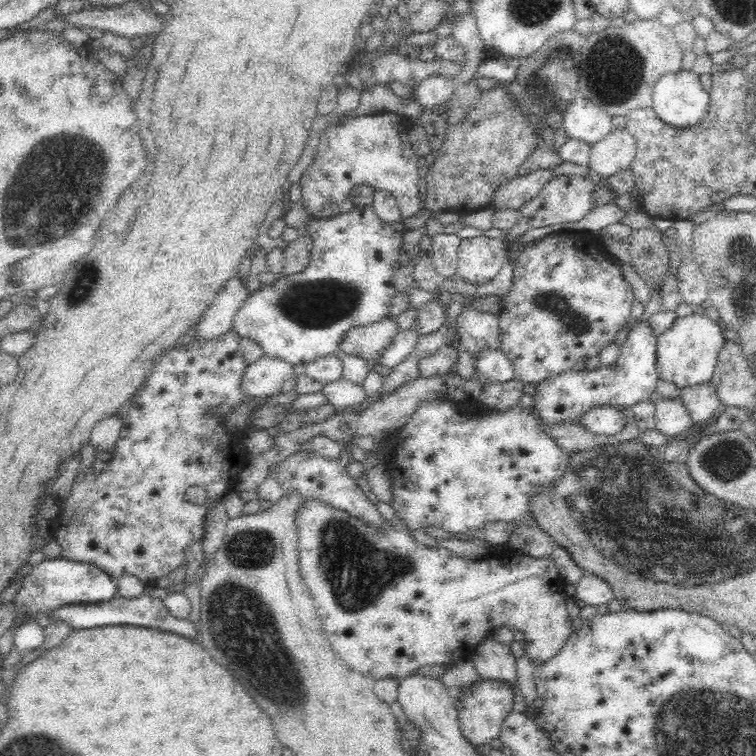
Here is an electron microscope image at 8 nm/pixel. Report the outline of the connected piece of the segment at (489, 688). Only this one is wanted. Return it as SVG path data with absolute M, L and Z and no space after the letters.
M487 680L480 682L472 694L460 696L457 702L458 720L460 730L470 744L481 746L490 743L494 738L499 738L502 724L506 716L513 710L514 704L514 687L508 681Z

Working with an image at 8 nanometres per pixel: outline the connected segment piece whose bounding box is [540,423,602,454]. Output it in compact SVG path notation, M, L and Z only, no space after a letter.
M565 423L560 424L560 426L543 426L540 424L540 426L548 435L556 439L558 446L571 454L584 452L584 450L596 450L598 446L601 446L602 438L580 423Z

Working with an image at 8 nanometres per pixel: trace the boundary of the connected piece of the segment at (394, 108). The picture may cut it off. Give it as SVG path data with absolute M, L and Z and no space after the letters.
M373 84L367 87L360 96L360 104L357 110L350 113L348 117L355 117L359 114L374 114L376 112L387 111L398 116L408 116L412 121L419 122L421 108L413 96L409 96L411 101L402 104L402 97L394 96L394 93L384 84Z

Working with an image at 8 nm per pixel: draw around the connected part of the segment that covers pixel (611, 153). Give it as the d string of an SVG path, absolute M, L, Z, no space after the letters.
M615 127L603 140L591 145L589 165L592 175L599 181L630 168L637 146L628 130Z

